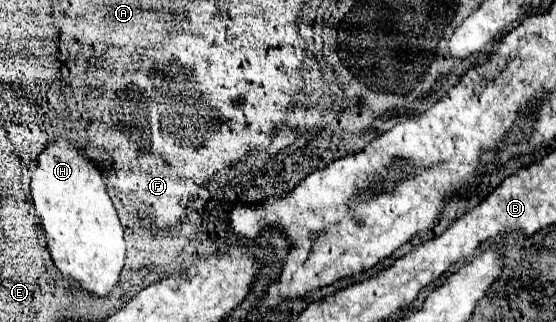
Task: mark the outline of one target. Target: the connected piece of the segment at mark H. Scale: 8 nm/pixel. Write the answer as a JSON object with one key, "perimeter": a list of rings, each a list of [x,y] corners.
{"perimeter":[[[61,137],[39,155],[39,167],[31,177],[31,195],[57,271],[67,279],[79,281],[95,297],[109,295],[123,269],[125,239],[95,163],[85,159],[73,143]]]}

